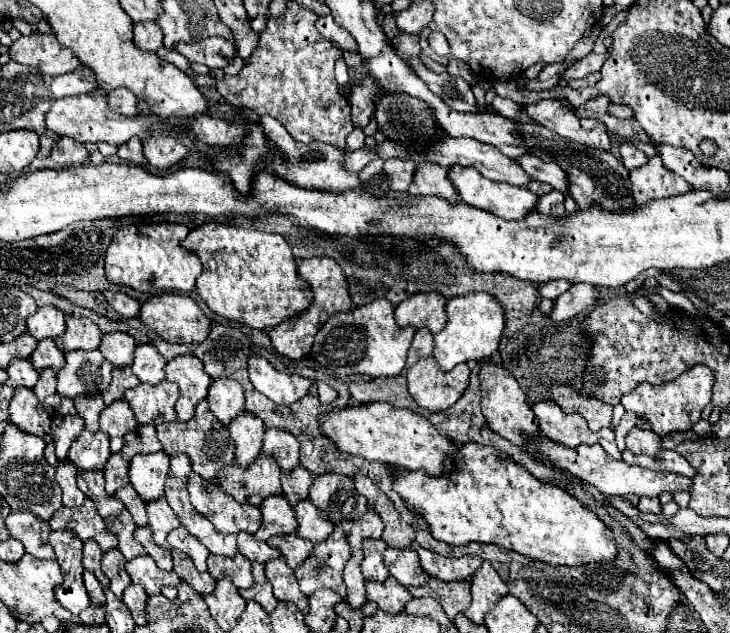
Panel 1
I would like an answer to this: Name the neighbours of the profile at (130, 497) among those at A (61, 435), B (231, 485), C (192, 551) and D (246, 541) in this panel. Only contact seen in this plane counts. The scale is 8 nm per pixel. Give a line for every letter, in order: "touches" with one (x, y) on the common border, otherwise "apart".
A: apart
B: apart
C: apart
D: apart

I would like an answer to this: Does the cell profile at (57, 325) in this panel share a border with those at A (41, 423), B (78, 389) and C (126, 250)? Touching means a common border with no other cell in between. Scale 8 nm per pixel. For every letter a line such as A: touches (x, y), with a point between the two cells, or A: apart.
A: apart
B: apart
C: apart

